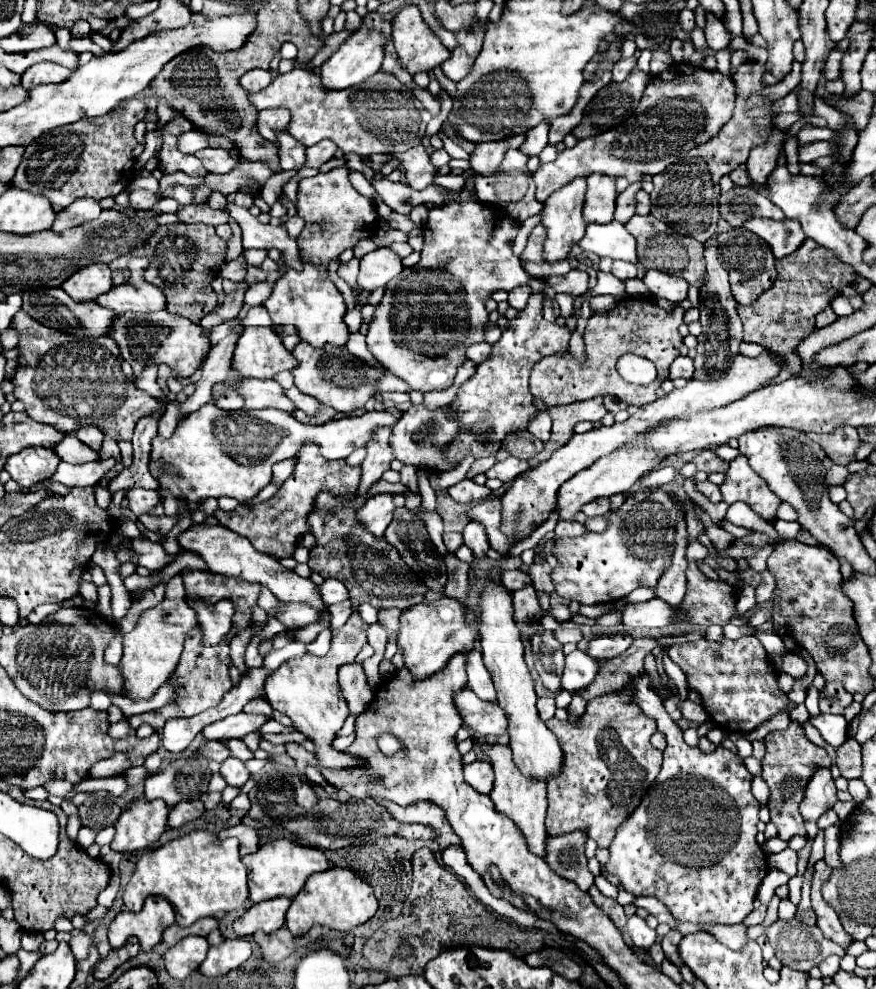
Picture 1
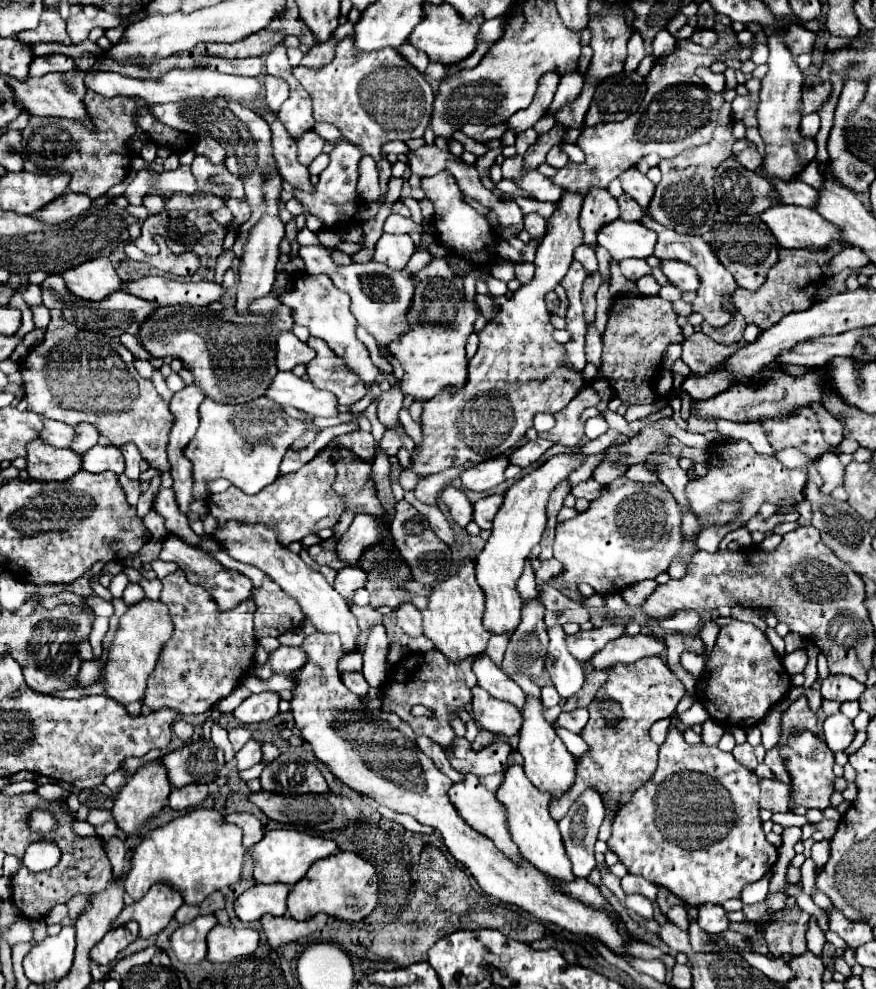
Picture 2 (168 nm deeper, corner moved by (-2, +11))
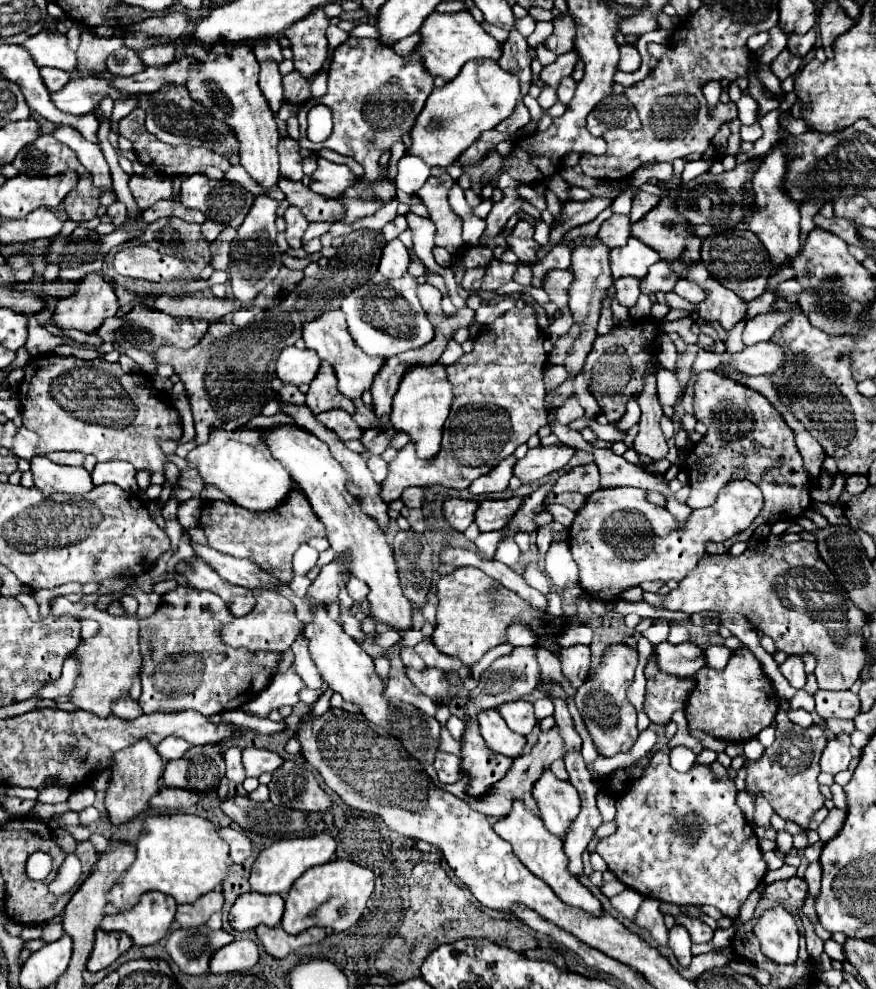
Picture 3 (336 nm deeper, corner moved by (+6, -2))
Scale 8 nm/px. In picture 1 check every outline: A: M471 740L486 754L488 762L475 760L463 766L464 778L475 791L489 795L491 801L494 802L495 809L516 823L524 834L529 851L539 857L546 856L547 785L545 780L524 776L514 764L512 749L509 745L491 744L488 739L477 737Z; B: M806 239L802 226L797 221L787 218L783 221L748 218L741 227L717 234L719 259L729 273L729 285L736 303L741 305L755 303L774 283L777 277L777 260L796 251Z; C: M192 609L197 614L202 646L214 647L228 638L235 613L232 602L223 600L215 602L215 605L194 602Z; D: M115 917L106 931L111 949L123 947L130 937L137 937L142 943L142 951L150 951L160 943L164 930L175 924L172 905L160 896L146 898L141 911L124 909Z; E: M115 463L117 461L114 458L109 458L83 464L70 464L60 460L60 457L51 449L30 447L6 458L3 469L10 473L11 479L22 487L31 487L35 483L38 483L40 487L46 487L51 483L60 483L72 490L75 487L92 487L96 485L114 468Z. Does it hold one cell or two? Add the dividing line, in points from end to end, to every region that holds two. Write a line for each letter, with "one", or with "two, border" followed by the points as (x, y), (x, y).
A: two, border (488, 761), (493, 772), (492, 787), (489, 794)
B: two, border (741, 227), (759, 236), (770, 247), (773, 256), (777, 259)
C: one
D: one
E: two, border (61, 460), (52, 474), (38, 483)

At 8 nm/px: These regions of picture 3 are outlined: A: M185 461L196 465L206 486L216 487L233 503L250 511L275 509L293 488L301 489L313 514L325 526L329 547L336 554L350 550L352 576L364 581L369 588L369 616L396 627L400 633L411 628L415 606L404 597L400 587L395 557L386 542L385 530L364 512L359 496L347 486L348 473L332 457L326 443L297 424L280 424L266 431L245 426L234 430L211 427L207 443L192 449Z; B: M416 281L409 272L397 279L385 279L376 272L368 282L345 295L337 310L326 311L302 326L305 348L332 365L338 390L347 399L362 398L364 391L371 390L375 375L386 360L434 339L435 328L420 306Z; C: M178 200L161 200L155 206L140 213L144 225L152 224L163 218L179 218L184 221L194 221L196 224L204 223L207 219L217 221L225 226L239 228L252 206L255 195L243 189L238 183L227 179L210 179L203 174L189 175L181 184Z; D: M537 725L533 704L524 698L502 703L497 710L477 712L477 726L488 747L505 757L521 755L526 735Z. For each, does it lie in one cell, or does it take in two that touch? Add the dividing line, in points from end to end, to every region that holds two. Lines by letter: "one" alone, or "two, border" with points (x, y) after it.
A: two, border (265, 431), (264, 441), (270, 453), (286, 469), (296, 486)
B: two, border (340, 308), (344, 314), (347, 330), (352, 341), (365, 354), (382, 358), (385, 361)
C: two, border (179, 199), (186, 206), (199, 210), (207, 218)
D: two, border (498, 710), (504, 722), (514, 731), (524, 736)

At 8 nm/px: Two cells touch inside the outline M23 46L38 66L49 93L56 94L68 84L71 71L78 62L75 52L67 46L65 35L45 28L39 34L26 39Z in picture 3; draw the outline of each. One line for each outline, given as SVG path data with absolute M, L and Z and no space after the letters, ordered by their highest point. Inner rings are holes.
M45 28L26 39L23 46L38 68L52 67L71 73L78 64L77 55L67 46L65 35L56 30Z
M39 67L40 75L44 86L47 87L49 93L56 94L62 90L68 81L71 80L71 73L58 68Z

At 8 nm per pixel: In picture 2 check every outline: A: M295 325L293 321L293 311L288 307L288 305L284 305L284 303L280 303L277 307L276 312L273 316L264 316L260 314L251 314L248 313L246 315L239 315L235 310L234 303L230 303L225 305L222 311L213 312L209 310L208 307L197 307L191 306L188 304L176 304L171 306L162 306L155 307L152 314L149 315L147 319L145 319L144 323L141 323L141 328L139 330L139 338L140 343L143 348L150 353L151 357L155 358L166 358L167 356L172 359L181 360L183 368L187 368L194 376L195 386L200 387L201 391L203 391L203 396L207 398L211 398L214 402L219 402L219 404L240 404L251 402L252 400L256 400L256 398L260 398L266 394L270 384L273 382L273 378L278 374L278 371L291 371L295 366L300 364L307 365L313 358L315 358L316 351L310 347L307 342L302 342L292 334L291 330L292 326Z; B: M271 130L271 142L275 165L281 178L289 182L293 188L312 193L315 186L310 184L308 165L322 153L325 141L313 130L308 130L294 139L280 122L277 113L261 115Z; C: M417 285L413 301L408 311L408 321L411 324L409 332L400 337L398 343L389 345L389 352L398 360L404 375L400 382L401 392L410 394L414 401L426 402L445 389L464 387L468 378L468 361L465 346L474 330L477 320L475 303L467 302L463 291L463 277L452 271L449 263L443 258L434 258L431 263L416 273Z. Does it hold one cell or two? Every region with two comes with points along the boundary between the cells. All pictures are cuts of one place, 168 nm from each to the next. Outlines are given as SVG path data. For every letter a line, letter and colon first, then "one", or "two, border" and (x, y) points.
A: two, border (290, 331), (283, 330), (276, 337), (275, 360), (278, 370)
B: two, border (295, 139), (296, 156), (307, 166)
C: one

